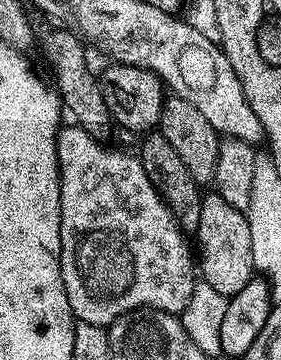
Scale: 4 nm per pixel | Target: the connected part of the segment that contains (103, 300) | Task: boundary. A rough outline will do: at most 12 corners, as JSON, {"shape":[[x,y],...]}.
{"shape":[[57,134],[61,277],[108,329],[181,313],[187,234],[140,159]]}

